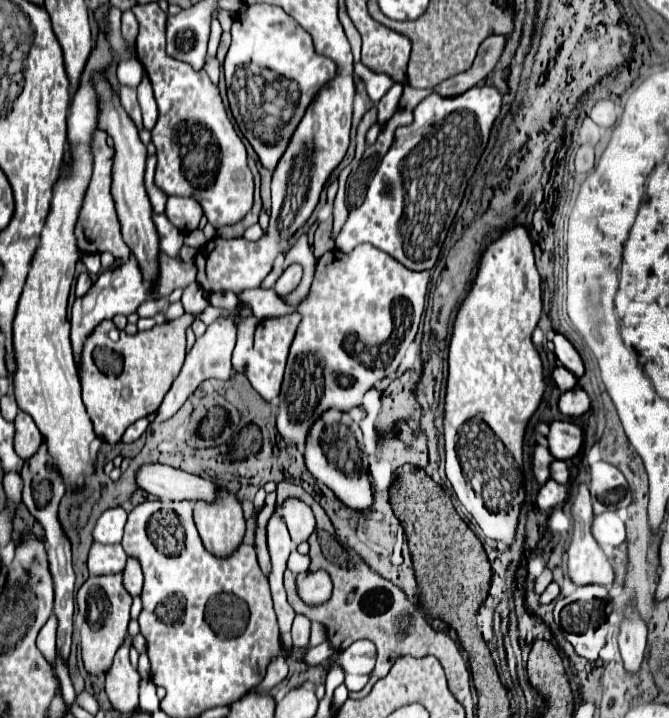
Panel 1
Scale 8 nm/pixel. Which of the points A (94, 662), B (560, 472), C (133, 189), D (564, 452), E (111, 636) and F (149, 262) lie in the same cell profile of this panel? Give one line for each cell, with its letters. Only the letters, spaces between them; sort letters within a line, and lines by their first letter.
A E
B
C F
D

